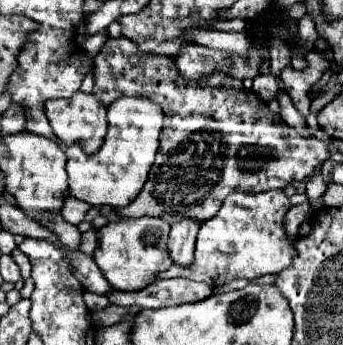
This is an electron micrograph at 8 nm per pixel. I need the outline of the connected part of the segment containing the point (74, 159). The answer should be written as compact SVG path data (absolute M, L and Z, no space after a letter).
M122 97L108 107L108 131L102 147L94 155L84 155L80 145L66 149L68 191L72 197L90 205L126 207L142 191L148 171L158 151L162 131L162 109L144 97Z

